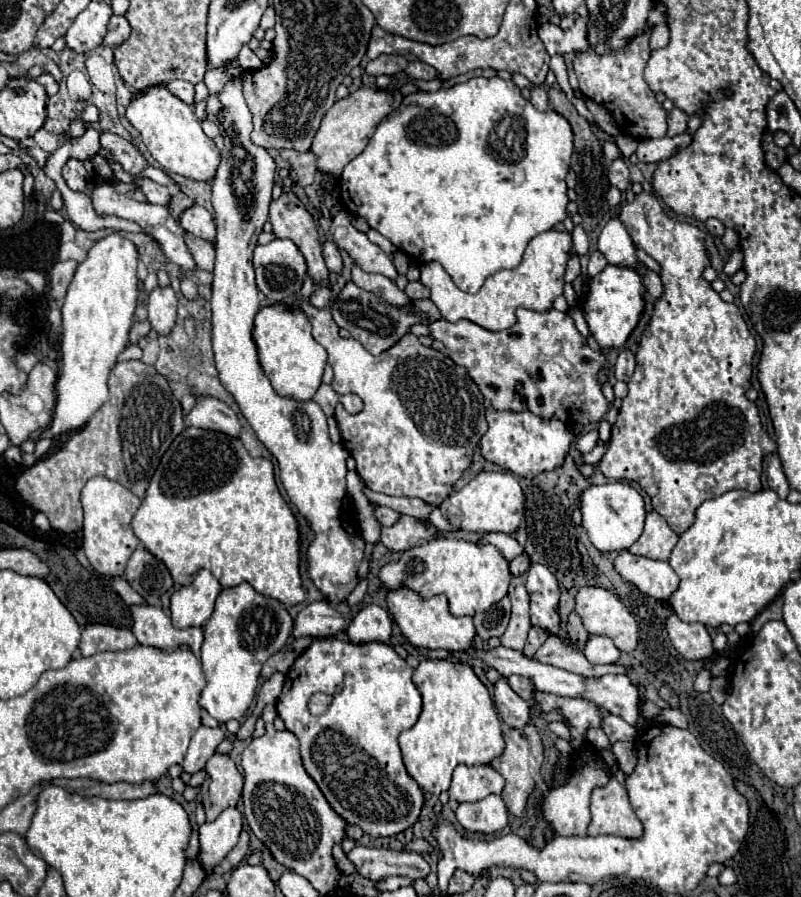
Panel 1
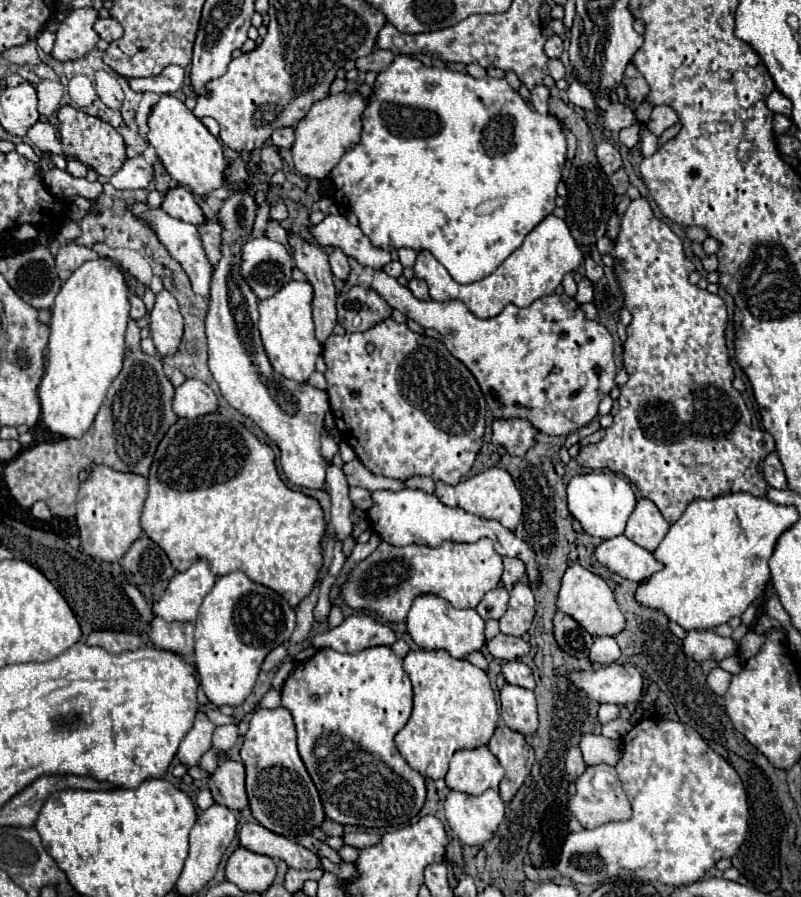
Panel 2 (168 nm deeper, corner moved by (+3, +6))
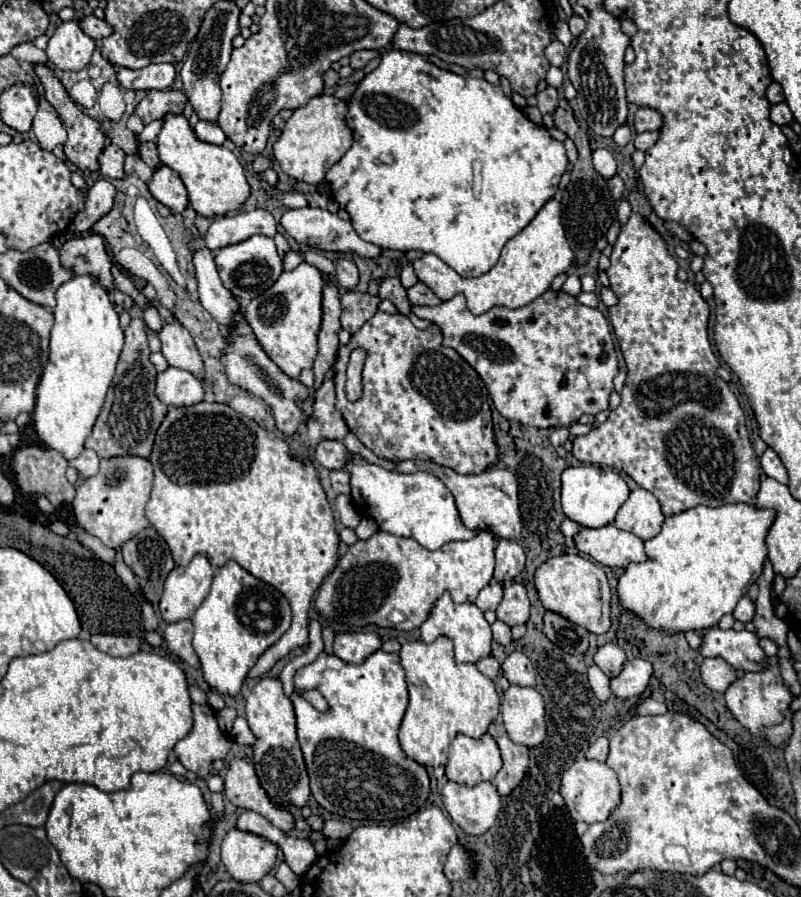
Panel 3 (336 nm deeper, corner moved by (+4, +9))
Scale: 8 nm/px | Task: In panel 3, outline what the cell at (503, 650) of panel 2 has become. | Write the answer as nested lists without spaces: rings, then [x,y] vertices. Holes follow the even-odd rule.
[[[496,620],[496,622],[492,624],[492,634],[494,634],[494,640],[500,642],[500,644],[510,644],[510,640],[512,640],[512,636],[510,636],[510,626],[506,626],[506,624],[500,622],[500,620]]]

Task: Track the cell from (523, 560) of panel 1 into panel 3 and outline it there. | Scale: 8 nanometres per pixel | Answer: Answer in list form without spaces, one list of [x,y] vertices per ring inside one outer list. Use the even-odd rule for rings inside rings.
[[[498,540],[496,544],[496,570],[494,578],[500,584],[510,582],[514,576],[518,576],[524,570],[524,550],[514,540]]]

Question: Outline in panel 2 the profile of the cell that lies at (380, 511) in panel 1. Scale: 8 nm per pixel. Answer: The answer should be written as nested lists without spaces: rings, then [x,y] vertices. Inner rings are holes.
[[[351,487],[349,497],[351,497],[353,505],[355,505],[355,507],[359,507],[359,509],[363,509],[363,511],[369,511],[369,509],[373,507],[371,493],[369,493],[369,491],[365,491],[365,489],[361,489],[361,487]]]

